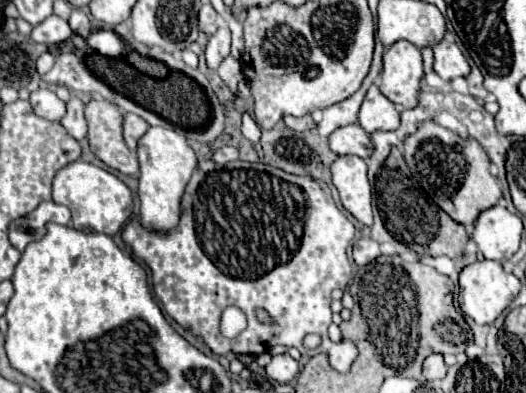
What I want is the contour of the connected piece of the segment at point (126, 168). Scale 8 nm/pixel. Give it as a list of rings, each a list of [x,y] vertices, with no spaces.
[[[91,100],[85,106],[85,118],[89,124],[87,140],[91,140],[91,152],[113,170],[119,170],[127,176],[137,176],[139,162],[135,152],[131,152],[123,140],[121,112],[115,110],[111,102]]]

